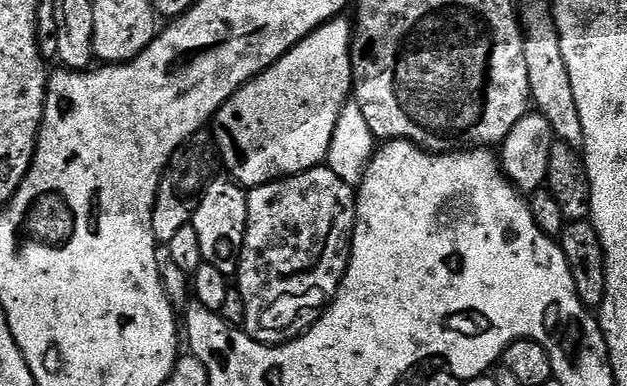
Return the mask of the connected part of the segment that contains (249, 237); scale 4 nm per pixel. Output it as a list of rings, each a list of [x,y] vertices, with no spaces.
[[[328,166],[310,168],[307,172],[301,172],[295,176],[283,176],[280,180],[273,180],[270,184],[262,184],[258,188],[249,189],[246,197],[248,202],[248,222],[244,234],[244,246],[238,259],[238,271],[236,273],[236,287],[244,298],[244,314],[246,323],[244,330],[253,340],[261,344],[287,344],[302,335],[307,328],[312,327],[320,317],[327,304],[338,293],[338,287],[346,276],[346,267],[350,261],[350,245],[354,239],[354,221],[356,219],[356,192],[351,185],[344,182]]]

